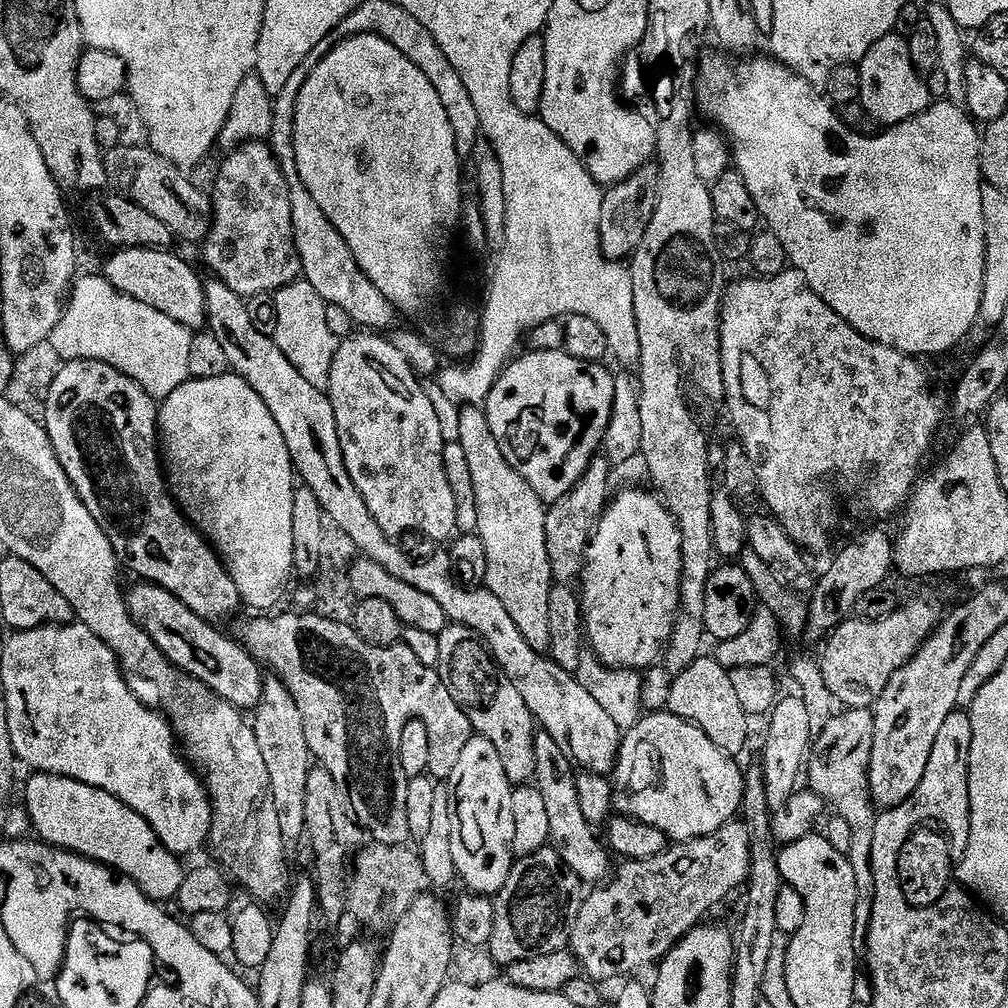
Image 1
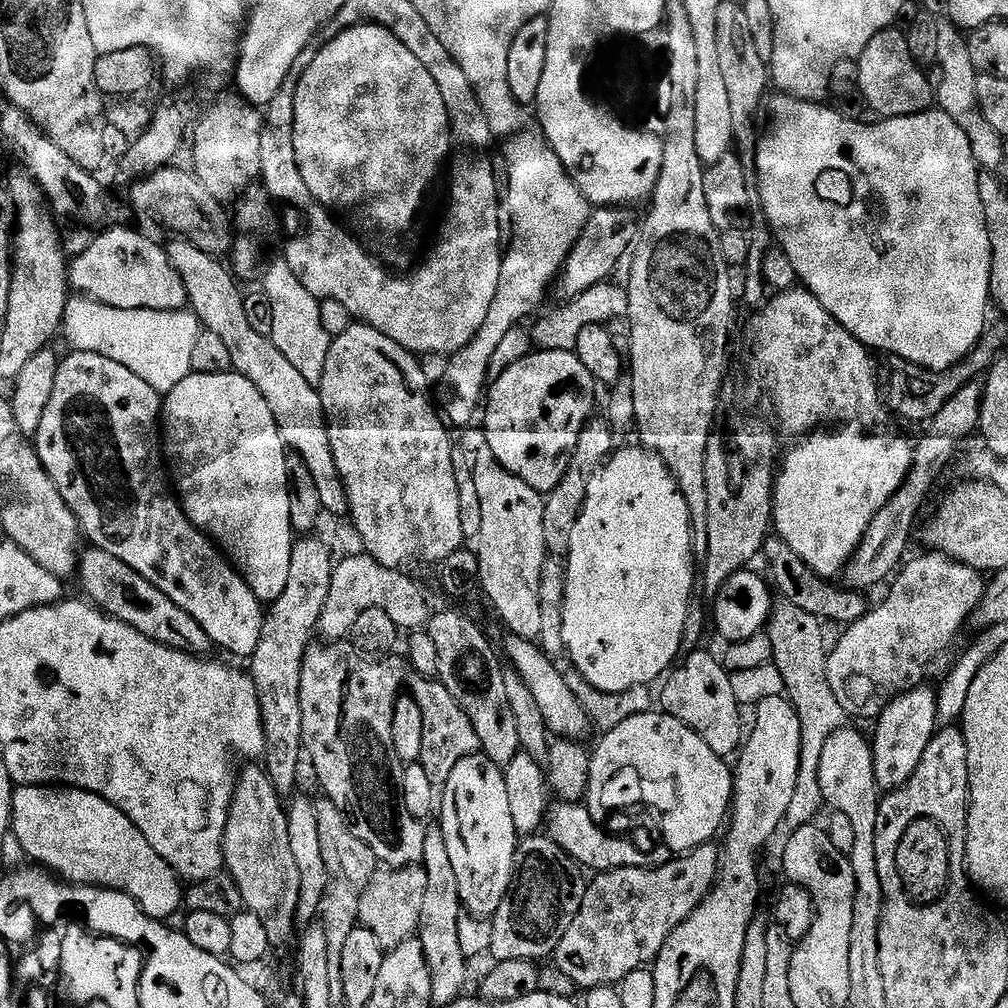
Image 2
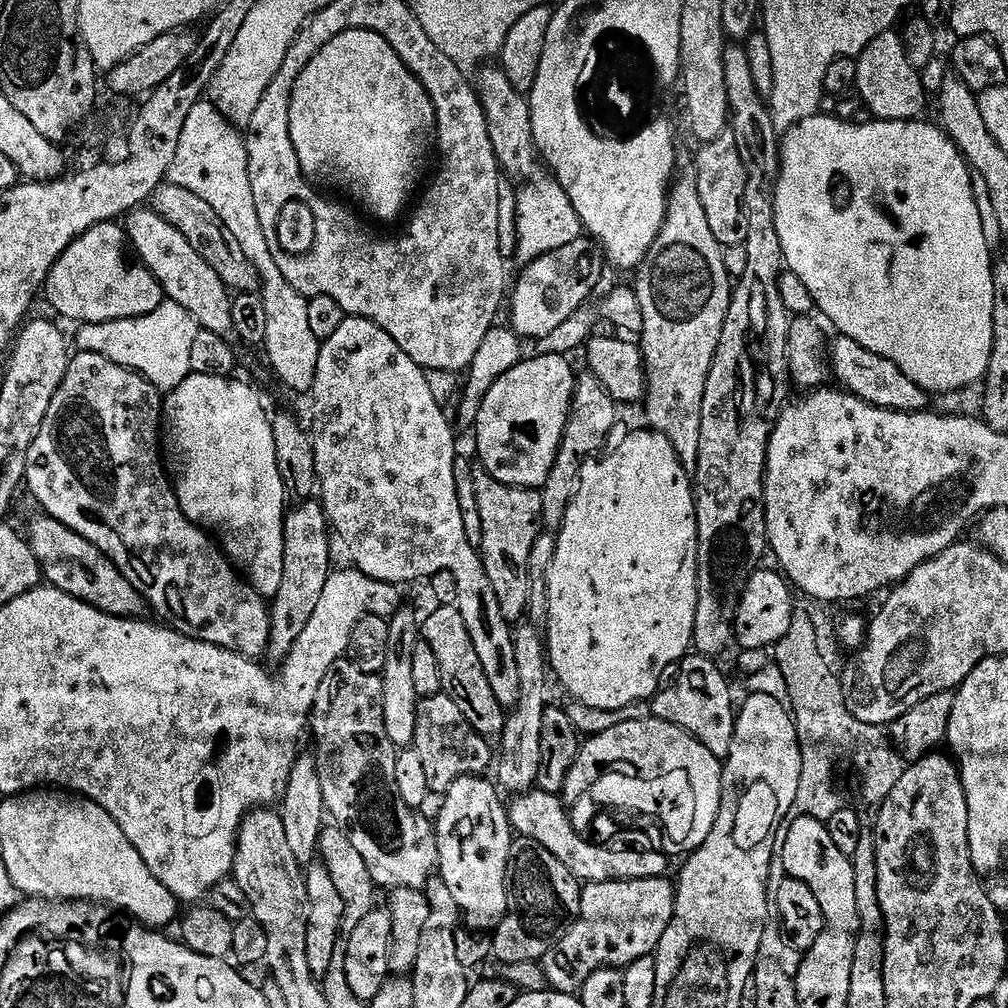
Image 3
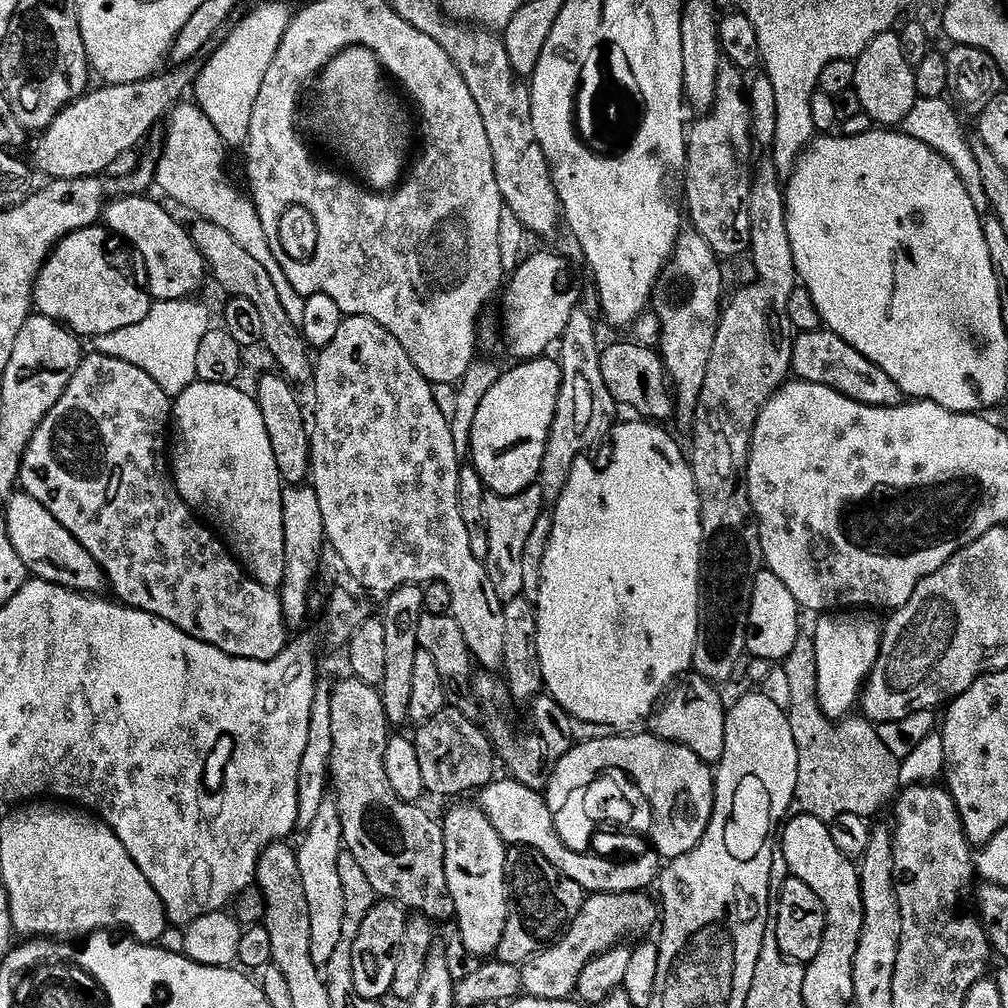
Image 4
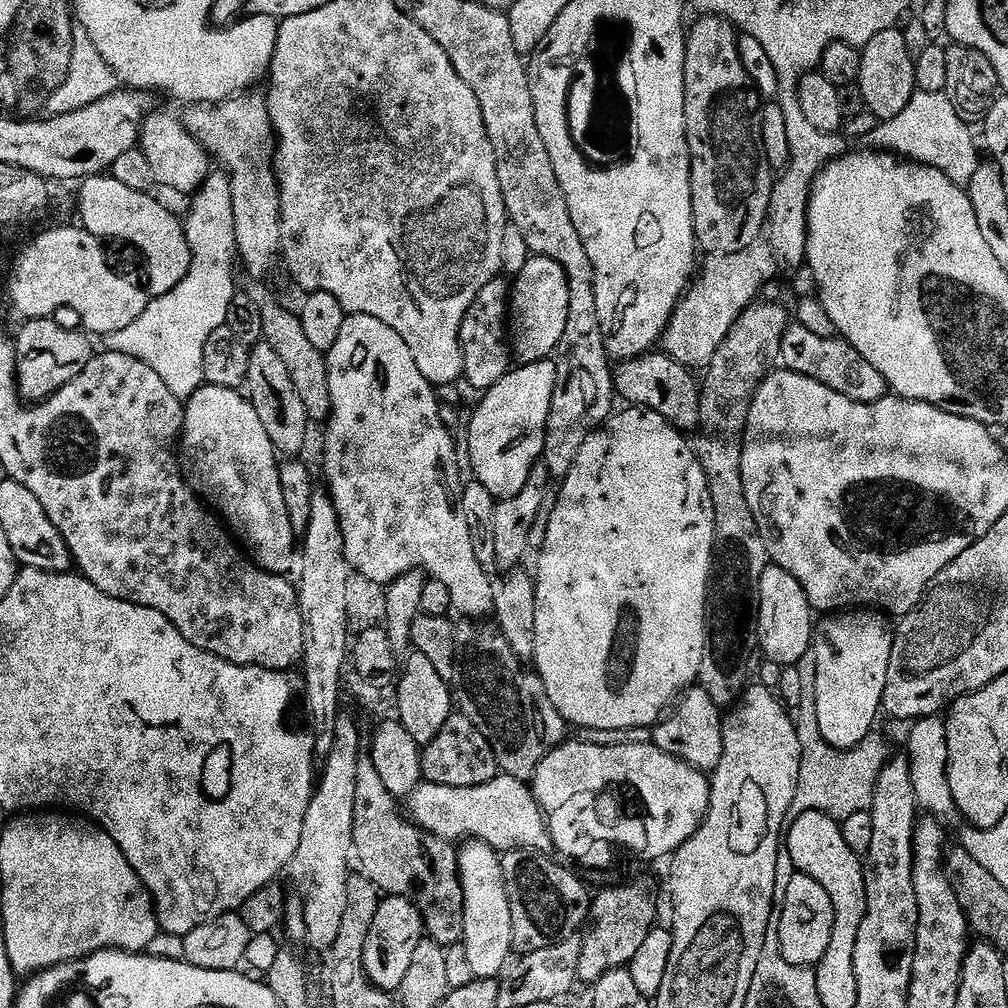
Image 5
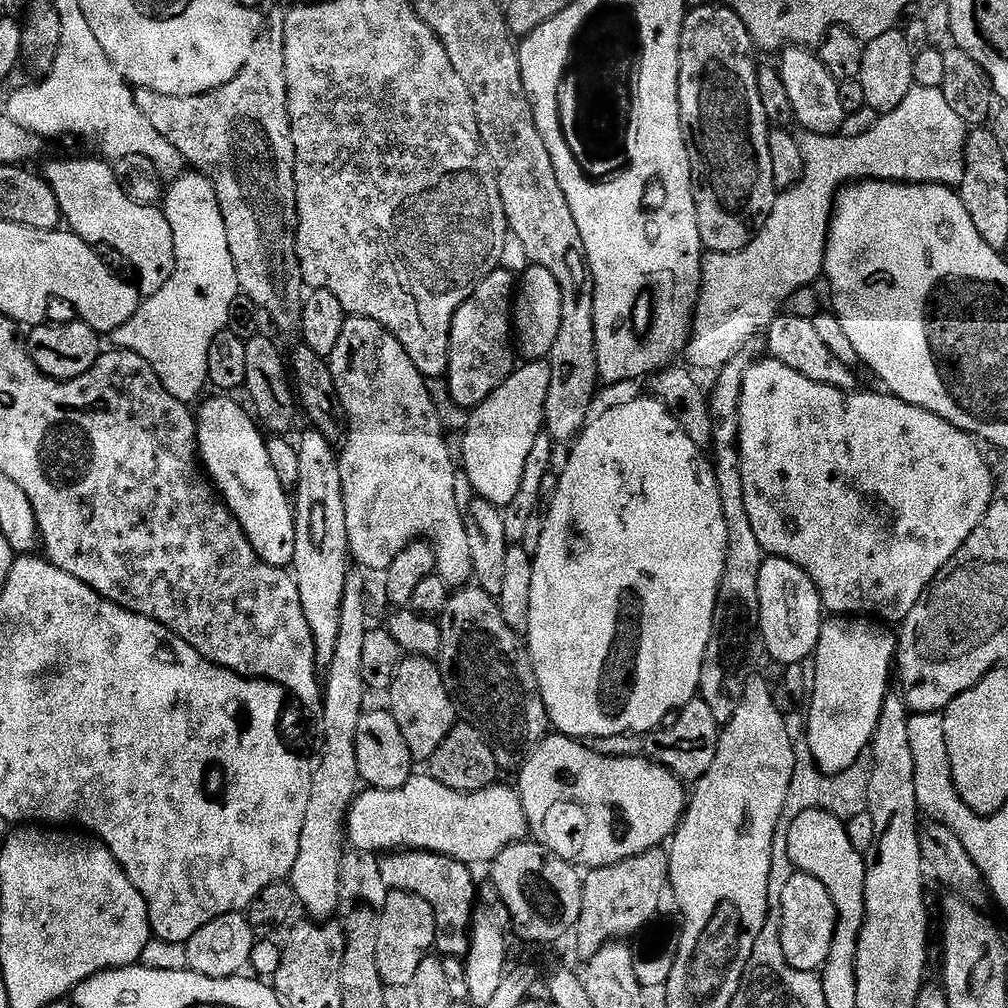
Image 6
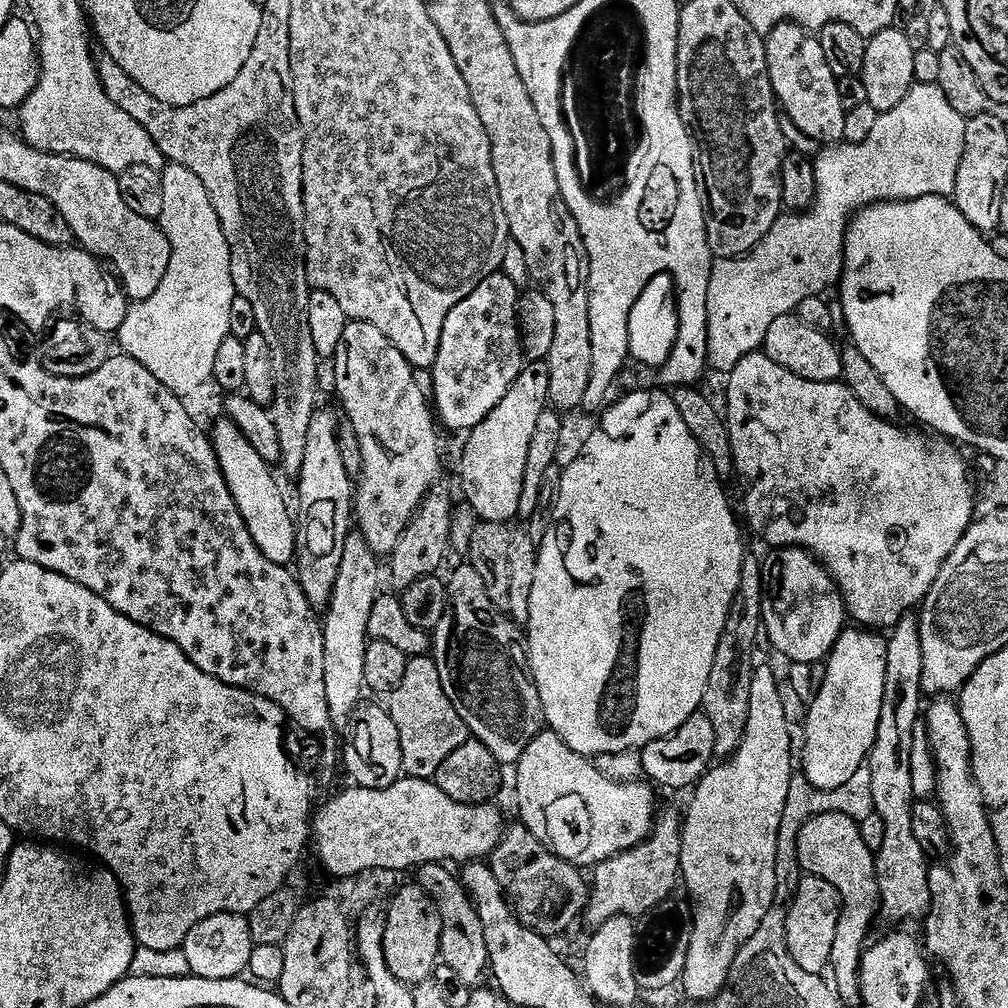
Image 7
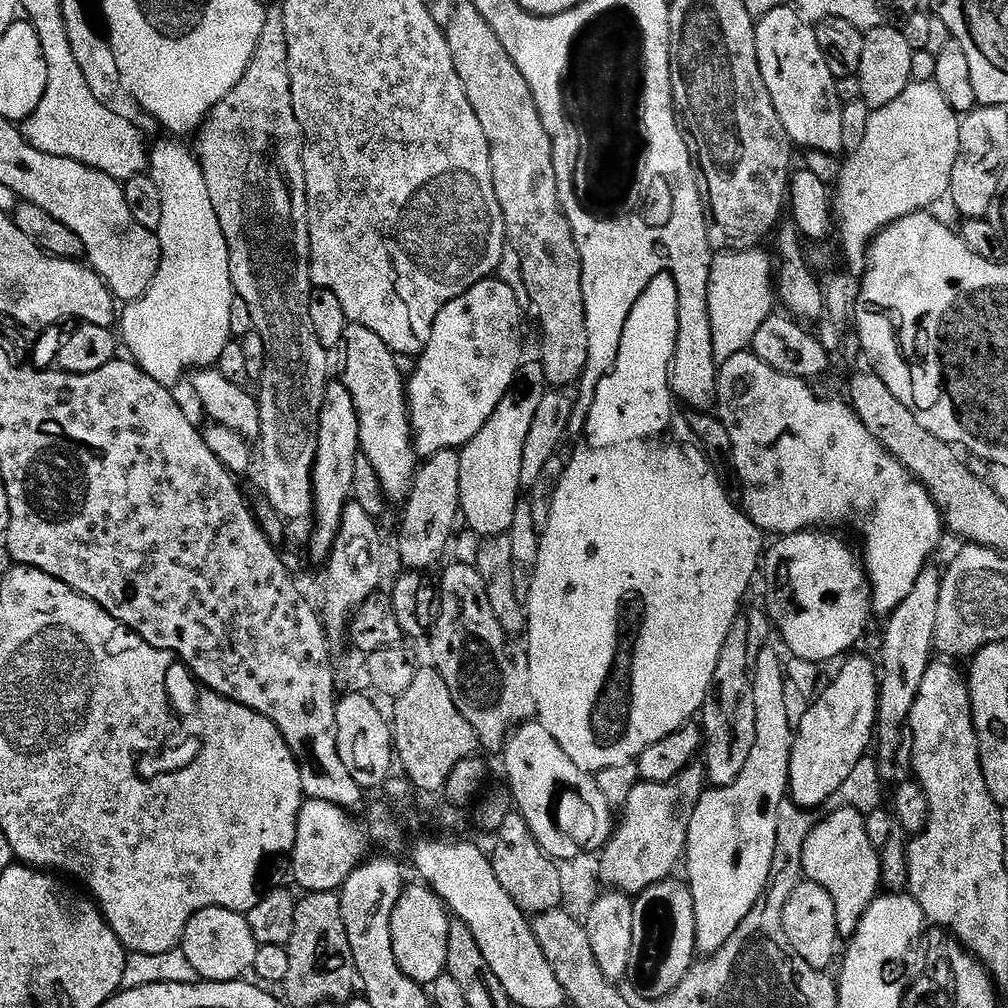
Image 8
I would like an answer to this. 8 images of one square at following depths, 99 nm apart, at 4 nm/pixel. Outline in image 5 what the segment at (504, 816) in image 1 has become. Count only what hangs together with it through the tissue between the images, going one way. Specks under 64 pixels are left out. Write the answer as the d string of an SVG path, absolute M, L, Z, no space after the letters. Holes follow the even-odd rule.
M479 840L461 843L458 855L460 857L460 881L464 895L462 943L466 950L466 958L474 970L476 979L497 979L509 963L508 955L513 955L514 952L510 902L504 881L502 856L489 844L481 844Z

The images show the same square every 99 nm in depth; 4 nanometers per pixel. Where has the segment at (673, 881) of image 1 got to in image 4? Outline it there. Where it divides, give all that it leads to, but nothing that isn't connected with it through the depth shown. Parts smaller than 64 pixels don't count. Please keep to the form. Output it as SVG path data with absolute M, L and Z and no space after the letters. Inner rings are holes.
M643 892L589 895L568 931L549 948L524 961L521 967L523 995L539 1000L569 999L575 993L582 970L586 970L595 956L623 945L627 936L640 936L657 927L658 904L650 897Z

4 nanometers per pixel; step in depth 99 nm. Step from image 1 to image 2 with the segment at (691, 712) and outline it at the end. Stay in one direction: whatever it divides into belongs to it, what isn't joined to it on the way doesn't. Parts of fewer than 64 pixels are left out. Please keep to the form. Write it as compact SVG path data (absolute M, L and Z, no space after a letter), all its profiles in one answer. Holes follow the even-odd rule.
M704 651L690 652L683 657L684 665L682 660L679 667L663 681L664 689L658 692L658 704L669 716L678 718L686 726L690 726L690 730L698 733L706 742L706 746L714 750L714 754L732 758L742 748L742 732L740 736L742 705L734 698L734 686L728 669L717 657L715 660L710 653Z

